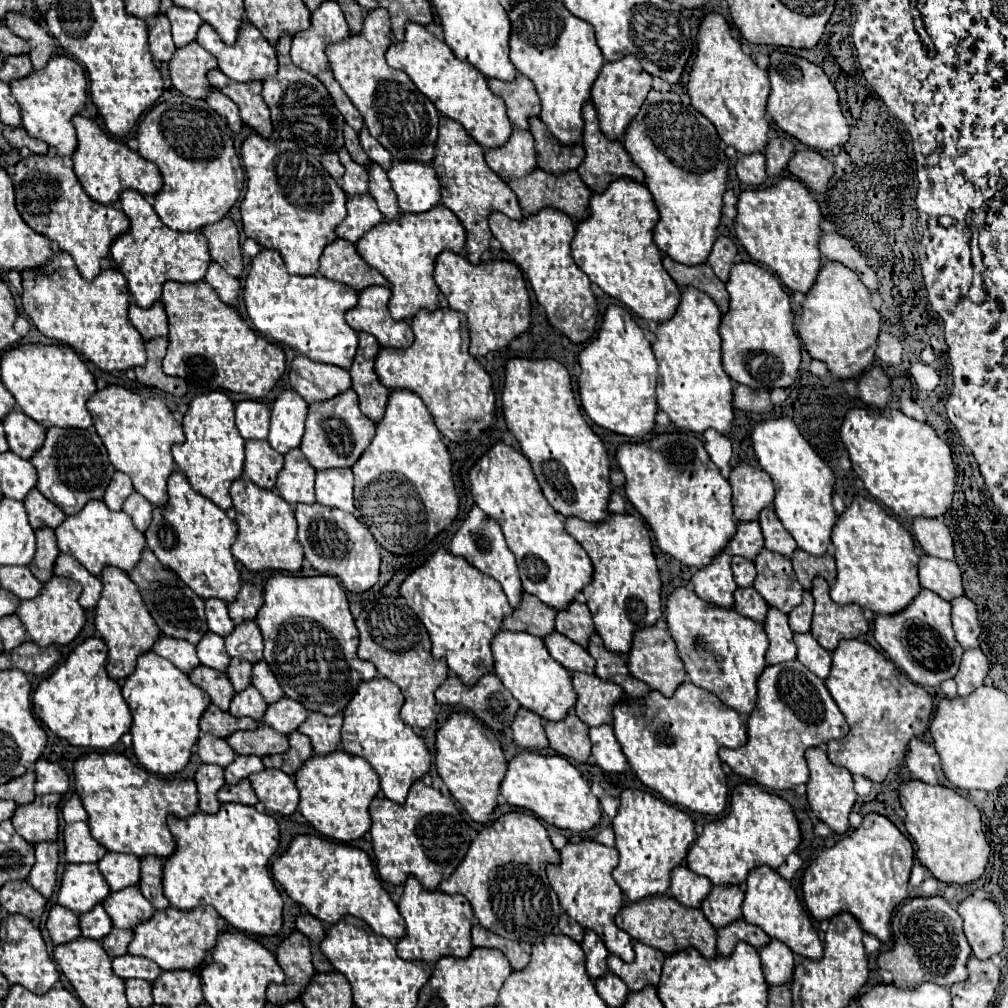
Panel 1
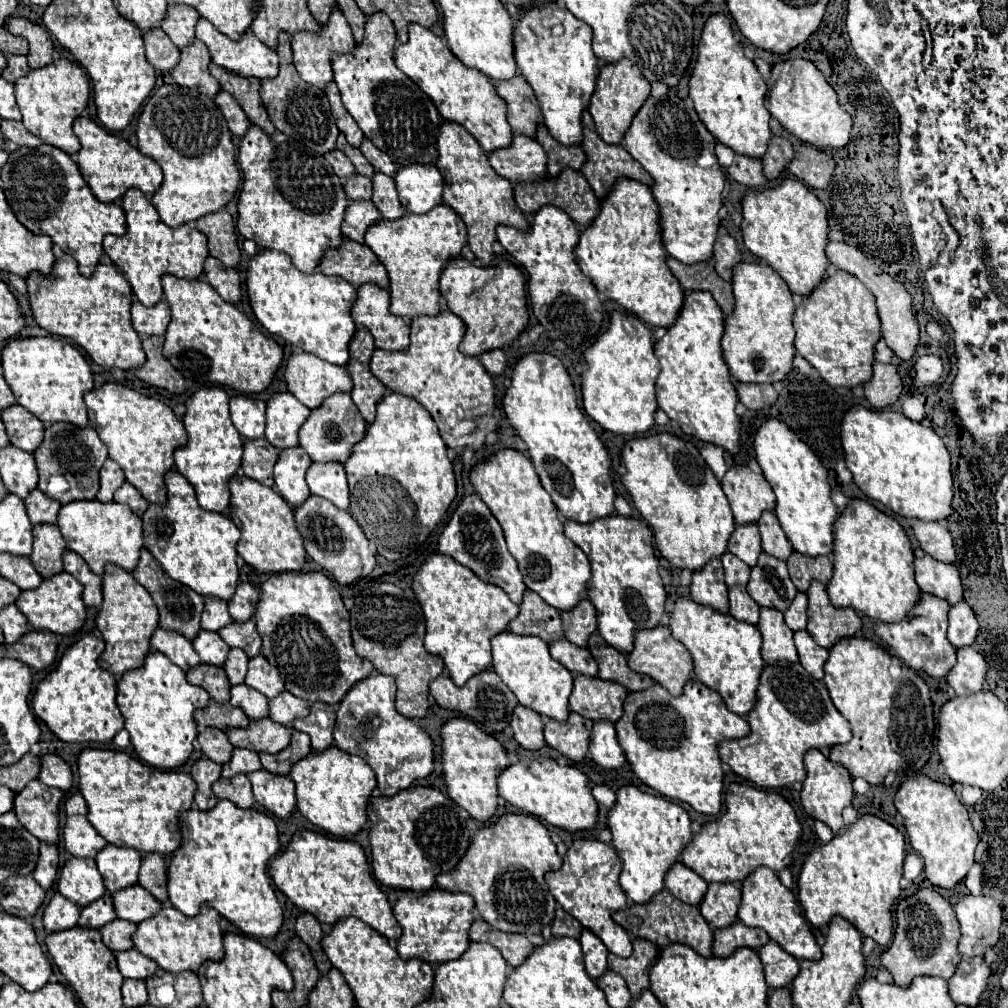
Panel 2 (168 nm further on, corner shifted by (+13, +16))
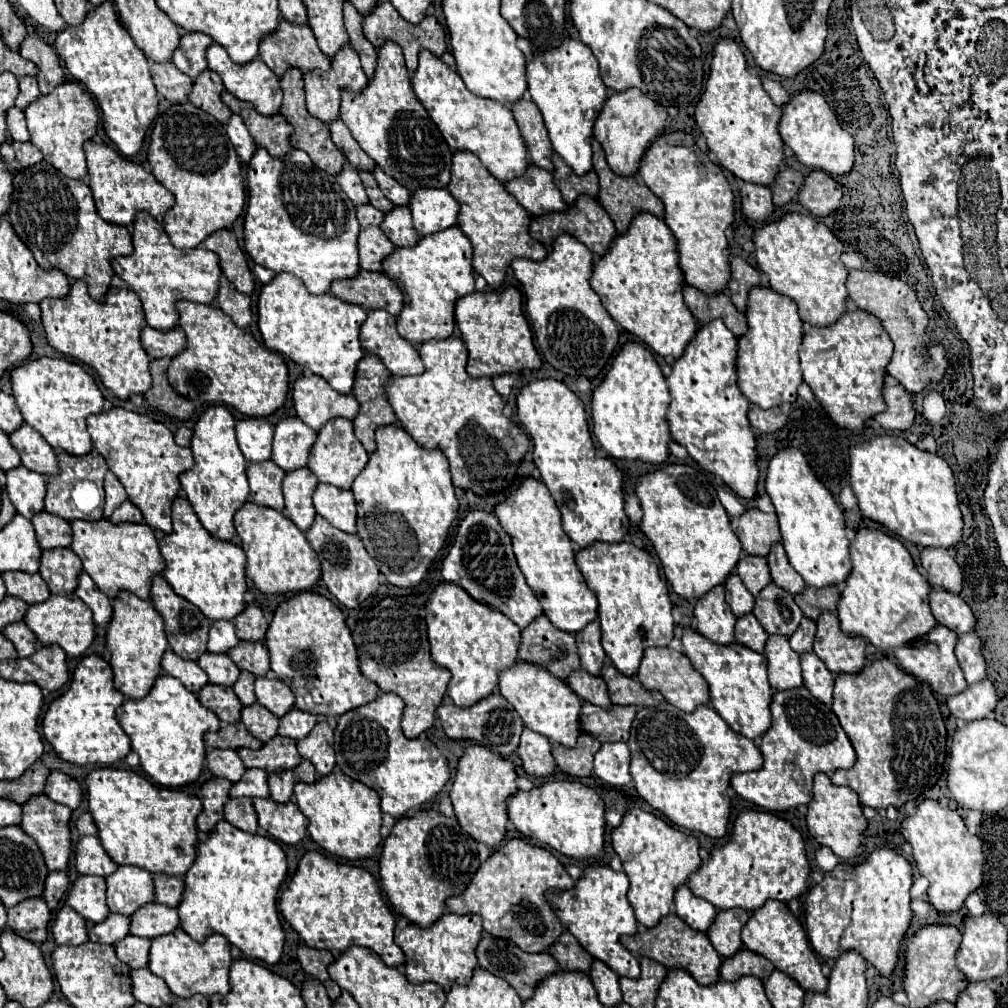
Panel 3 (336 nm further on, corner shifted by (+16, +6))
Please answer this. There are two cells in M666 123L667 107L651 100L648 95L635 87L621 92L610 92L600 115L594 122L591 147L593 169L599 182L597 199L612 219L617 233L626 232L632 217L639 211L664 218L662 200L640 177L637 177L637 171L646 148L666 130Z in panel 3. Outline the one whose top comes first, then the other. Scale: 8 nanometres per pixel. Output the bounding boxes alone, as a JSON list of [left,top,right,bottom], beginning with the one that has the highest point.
[[593,89,667,175],[591,137,664,234]]

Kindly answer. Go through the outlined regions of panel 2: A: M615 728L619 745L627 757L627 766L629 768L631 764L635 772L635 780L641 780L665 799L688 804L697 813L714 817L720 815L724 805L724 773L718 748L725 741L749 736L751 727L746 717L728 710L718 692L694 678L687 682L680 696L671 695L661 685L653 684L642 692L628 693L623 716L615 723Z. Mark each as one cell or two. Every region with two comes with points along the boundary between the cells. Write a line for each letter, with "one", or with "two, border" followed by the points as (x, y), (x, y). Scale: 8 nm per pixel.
A: one

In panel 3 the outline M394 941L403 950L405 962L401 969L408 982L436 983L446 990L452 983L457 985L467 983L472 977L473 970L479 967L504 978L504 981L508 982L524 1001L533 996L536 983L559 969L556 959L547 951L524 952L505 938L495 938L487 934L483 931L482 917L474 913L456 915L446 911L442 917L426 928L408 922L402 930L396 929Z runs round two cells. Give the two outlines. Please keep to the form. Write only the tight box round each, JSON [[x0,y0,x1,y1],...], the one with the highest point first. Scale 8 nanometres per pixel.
[[394,911,482,990],[476,931,559,1001]]

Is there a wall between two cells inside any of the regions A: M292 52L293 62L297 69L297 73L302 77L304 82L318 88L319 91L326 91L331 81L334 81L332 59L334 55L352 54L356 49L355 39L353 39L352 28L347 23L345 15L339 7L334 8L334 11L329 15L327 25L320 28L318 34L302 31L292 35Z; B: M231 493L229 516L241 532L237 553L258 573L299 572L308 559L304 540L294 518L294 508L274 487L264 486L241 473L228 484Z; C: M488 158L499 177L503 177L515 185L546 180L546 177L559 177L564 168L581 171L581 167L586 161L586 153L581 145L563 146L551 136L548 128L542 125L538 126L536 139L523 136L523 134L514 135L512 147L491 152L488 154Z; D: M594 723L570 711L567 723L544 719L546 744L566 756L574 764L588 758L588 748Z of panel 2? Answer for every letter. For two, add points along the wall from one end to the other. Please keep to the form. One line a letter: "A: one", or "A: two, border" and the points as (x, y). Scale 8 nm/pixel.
A: one
B: one
C: two, border (536, 139), (547, 156), (546, 168), (548, 176)
D: one

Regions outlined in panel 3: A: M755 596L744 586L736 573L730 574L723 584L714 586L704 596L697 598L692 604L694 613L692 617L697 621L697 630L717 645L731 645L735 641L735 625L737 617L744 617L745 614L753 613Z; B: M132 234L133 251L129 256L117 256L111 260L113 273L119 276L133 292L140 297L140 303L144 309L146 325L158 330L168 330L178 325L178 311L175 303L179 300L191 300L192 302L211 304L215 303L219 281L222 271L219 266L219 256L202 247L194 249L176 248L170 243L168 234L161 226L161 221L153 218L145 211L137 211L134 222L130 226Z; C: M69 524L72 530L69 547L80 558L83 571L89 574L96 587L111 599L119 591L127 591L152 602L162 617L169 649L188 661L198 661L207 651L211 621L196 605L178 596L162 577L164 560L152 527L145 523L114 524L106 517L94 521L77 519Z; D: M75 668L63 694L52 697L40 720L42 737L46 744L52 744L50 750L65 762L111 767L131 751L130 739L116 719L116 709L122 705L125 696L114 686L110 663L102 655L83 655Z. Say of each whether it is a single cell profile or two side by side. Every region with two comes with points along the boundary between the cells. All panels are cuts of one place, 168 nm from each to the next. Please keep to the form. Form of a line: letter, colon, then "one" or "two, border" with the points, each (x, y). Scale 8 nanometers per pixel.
A: two, border (723, 584), (724, 599), (731, 611), (737, 616)
B: one
C: two, border (160, 575), (156, 574), (151, 579), (148, 599)
D: one

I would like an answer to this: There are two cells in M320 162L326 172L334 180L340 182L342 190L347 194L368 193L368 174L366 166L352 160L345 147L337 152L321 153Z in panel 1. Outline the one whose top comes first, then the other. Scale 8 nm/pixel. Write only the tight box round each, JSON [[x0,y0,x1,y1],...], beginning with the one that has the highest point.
[[337,147,369,195],[320,152,343,182]]

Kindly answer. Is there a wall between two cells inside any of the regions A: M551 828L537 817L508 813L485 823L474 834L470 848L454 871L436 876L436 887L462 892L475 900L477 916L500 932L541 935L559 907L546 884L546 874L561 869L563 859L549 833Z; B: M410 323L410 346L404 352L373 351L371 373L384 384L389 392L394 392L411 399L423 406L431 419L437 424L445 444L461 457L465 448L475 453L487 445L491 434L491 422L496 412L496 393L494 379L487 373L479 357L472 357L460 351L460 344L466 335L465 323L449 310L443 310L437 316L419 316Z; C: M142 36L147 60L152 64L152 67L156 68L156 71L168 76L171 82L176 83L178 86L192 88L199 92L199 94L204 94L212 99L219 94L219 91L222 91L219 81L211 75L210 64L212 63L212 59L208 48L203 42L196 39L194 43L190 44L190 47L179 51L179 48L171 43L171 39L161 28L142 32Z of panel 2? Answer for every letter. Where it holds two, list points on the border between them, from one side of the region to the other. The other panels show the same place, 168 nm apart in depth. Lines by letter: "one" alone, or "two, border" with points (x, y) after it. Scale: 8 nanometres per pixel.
A: one
B: one
C: two, border (181, 51), (177, 65), (168, 76)

